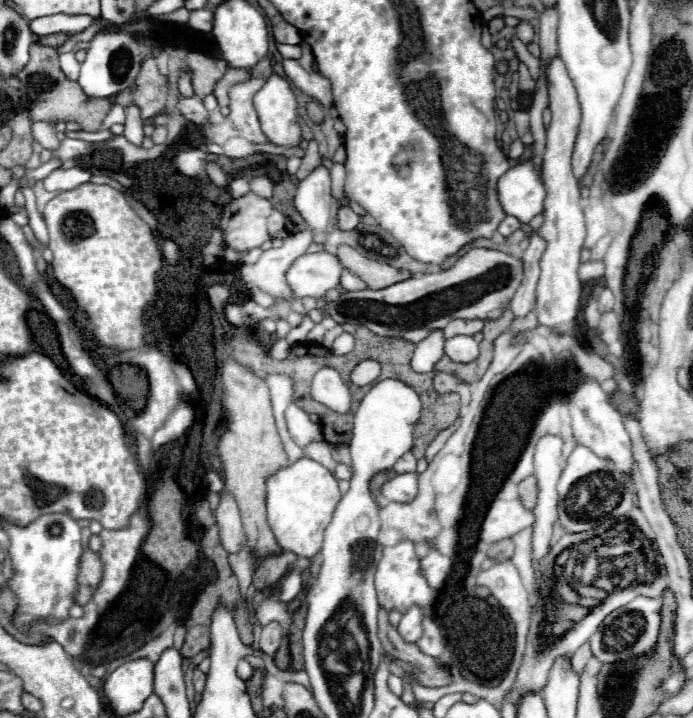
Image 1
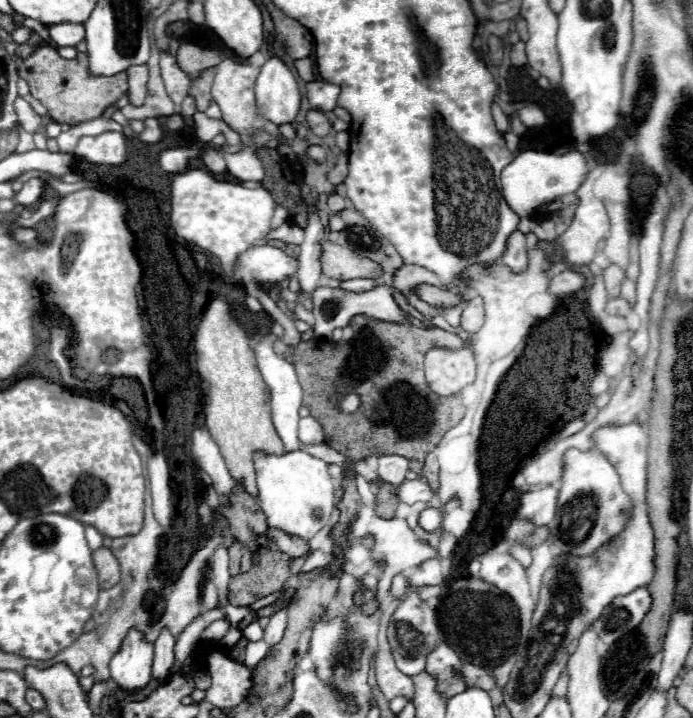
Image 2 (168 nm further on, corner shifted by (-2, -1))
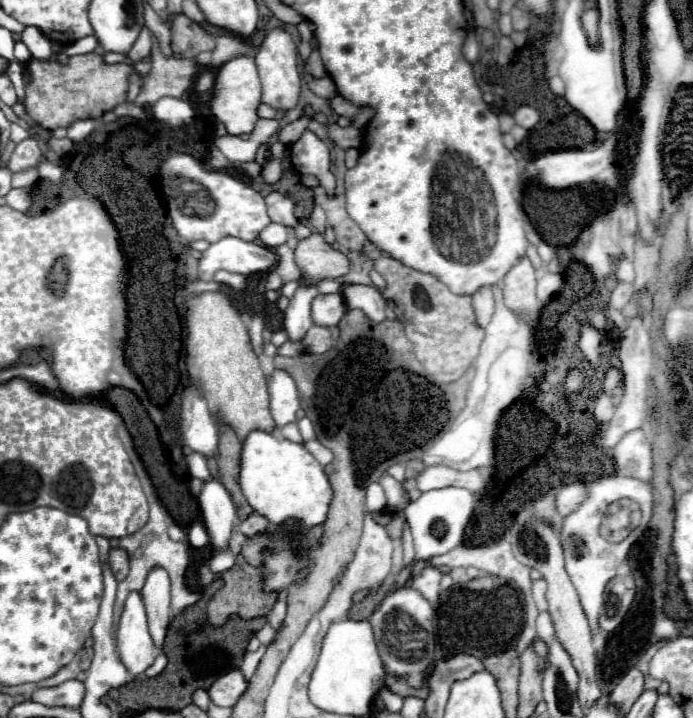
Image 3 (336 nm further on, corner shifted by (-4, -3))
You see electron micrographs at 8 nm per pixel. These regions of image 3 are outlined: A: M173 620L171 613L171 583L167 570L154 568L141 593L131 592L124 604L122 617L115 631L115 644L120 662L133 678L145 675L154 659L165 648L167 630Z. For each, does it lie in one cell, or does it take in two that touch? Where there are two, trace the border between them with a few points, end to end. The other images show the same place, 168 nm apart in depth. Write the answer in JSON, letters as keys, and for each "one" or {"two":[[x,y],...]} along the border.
{"A":{"two":[[141,593],[148,633],[153,644],[160,651]]}}

